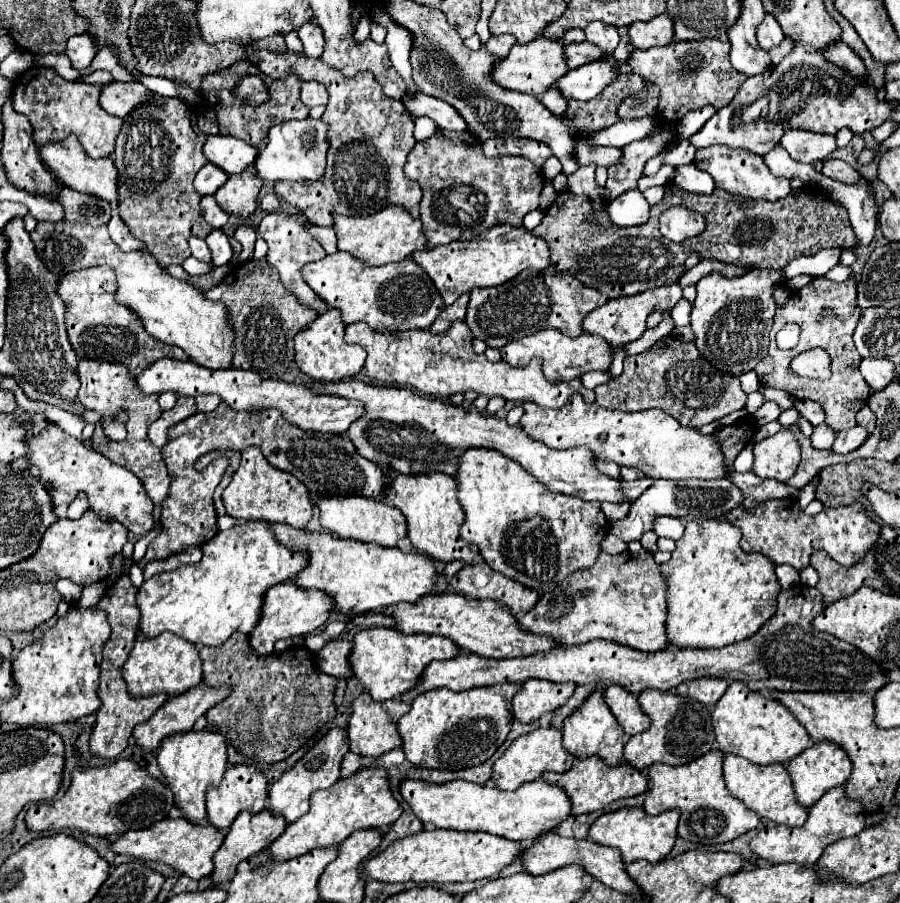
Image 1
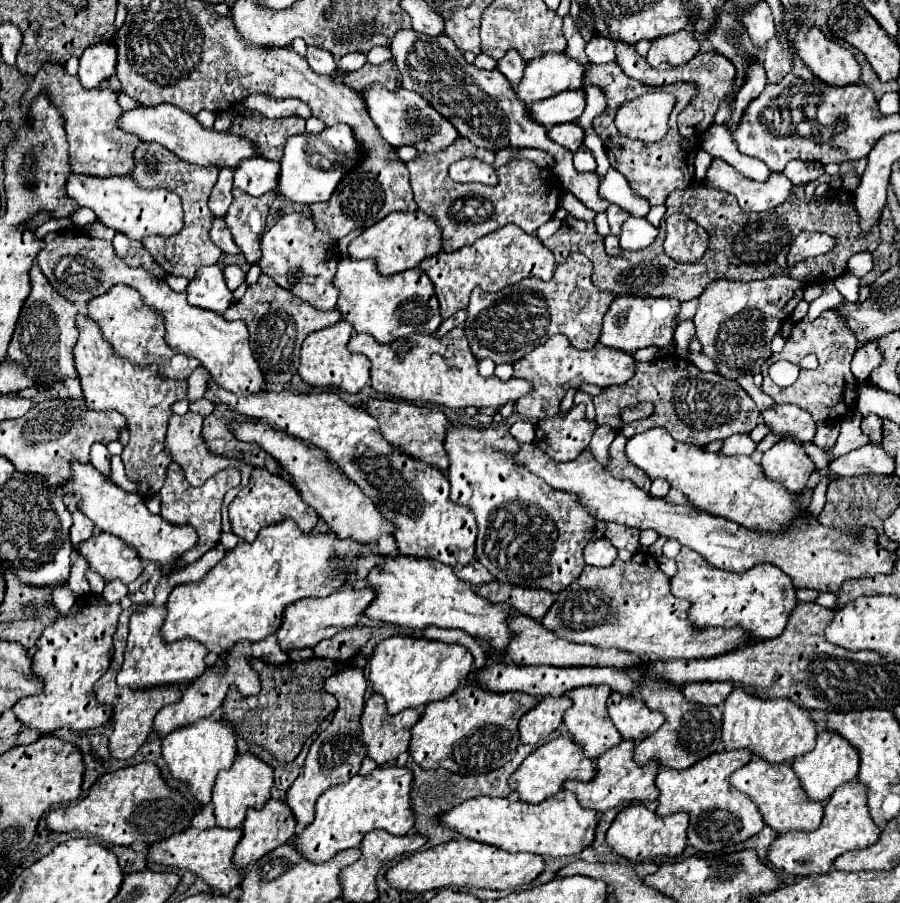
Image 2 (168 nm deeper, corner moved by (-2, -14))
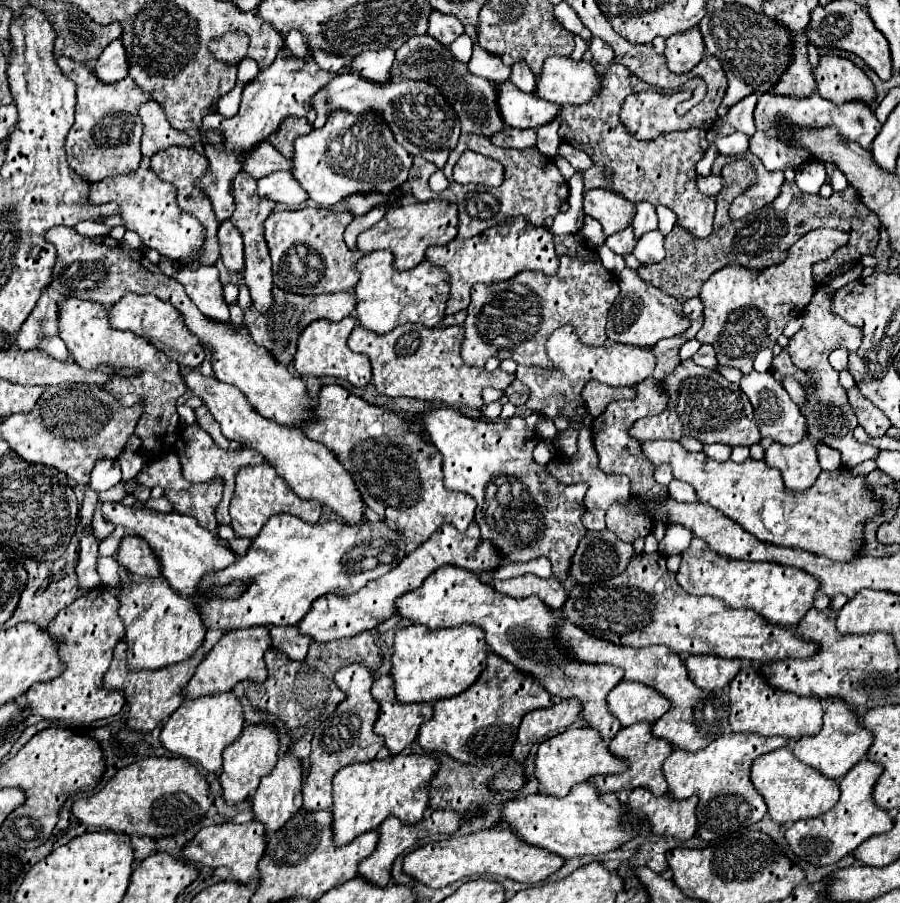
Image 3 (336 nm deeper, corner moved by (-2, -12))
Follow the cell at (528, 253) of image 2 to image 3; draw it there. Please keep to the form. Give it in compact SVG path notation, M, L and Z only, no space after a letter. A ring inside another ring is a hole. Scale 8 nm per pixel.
M523 217L507 219L481 235L475 235L467 241L453 239L445 247L427 249L427 261L445 269L449 275L449 299L447 299L447 315L455 315L457 311L469 305L469 291L475 283L493 285L499 281L507 281L521 271L541 271L545 275L553 275L559 267L559 257L555 255L553 235L545 227L533 227Z

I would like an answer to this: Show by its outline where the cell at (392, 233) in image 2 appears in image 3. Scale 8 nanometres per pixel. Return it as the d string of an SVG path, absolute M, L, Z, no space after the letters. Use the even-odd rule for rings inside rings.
M427 201L427 203L405 203L399 207L391 207L385 217L361 233L357 237L357 249L361 253L371 253L379 249L387 249L393 253L393 267L397 271L407 271L419 265L425 259L427 247L433 245L447 245L455 239L457 233L457 209L449 201Z

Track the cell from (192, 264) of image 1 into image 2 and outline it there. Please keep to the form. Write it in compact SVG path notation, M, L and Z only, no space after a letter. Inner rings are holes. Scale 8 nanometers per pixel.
M165 275L165 281L167 284L177 292L184 292L189 284L189 280L182 276Z

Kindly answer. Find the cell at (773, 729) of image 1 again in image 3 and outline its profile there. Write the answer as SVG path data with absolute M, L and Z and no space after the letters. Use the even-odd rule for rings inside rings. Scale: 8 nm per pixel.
M745 665L729 685L729 727L735 733L757 733L763 737L789 737L793 741L805 735L817 735L821 731L823 709L815 697L799 697L795 693L783 693L781 689L771 689L759 681L755 667Z

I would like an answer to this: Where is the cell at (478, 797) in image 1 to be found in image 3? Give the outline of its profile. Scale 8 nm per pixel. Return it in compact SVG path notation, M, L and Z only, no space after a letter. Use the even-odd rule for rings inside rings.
M579 783L563 799L547 797L541 793L509 799L501 805L501 813L495 825L507 827L517 835L519 841L547 849L561 855L563 859L573 859L581 855L601 855L619 849L625 841L633 837L633 831L621 827L621 801L617 795L599 795L595 785Z

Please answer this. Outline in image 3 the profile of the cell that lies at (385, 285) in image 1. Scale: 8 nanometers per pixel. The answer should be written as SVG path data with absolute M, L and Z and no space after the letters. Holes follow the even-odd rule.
M373 251L355 263L355 271L359 273L359 283L355 287L357 323L377 335L385 335L403 323L437 327L445 317L445 301L449 295L447 273L429 261L423 261L409 271L395 271L391 261L391 253Z

